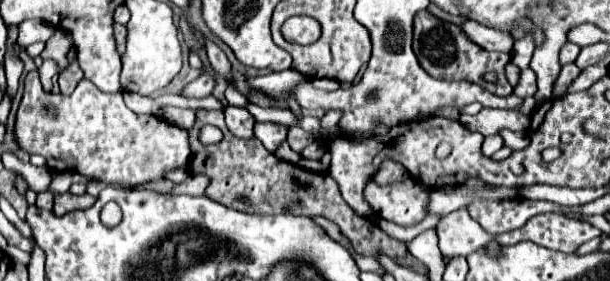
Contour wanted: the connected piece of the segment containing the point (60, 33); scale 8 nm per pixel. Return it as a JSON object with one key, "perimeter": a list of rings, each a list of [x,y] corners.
{"perimeter":[[[56,28],[54,36],[46,42],[46,48],[42,50],[40,56],[42,56],[42,58],[54,58],[54,60],[58,60],[60,70],[64,70],[64,68],[68,66],[68,62],[66,62],[66,52],[70,50],[70,46],[72,46],[70,34],[66,34],[66,30],[58,30],[58,28]]]}

